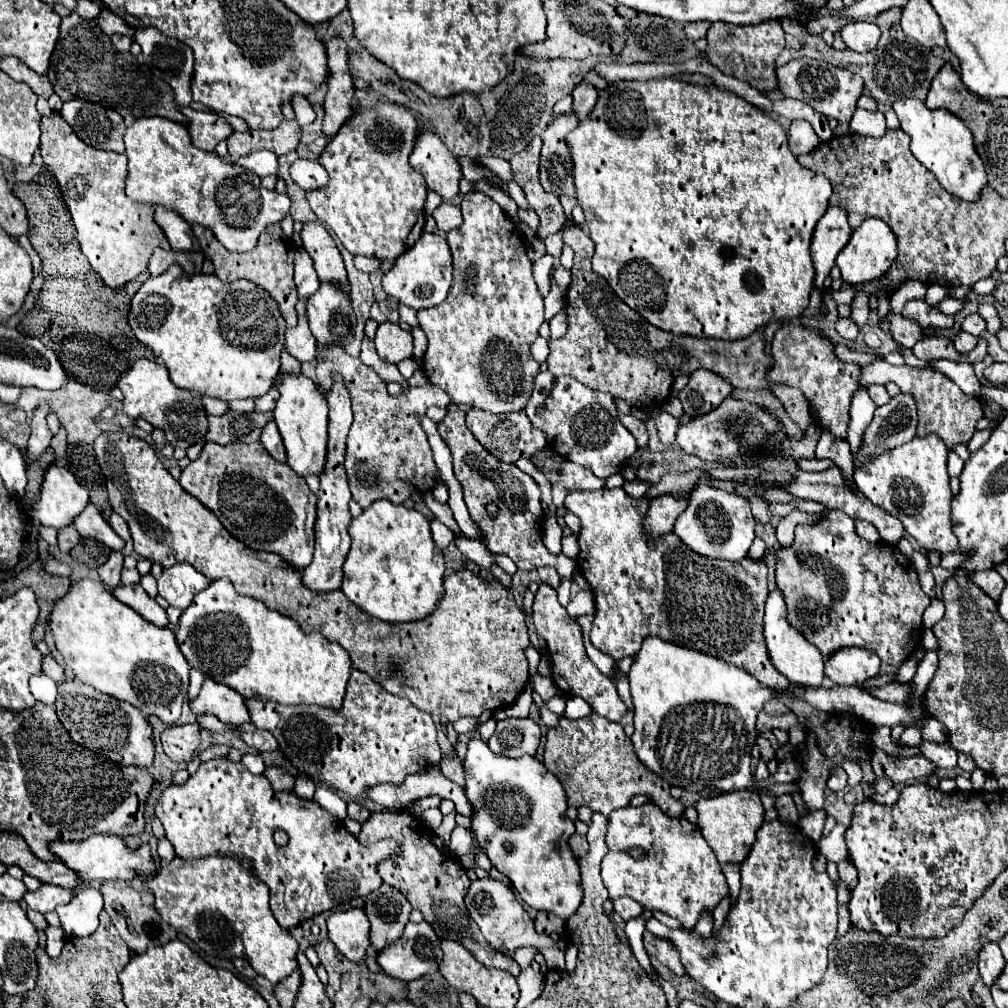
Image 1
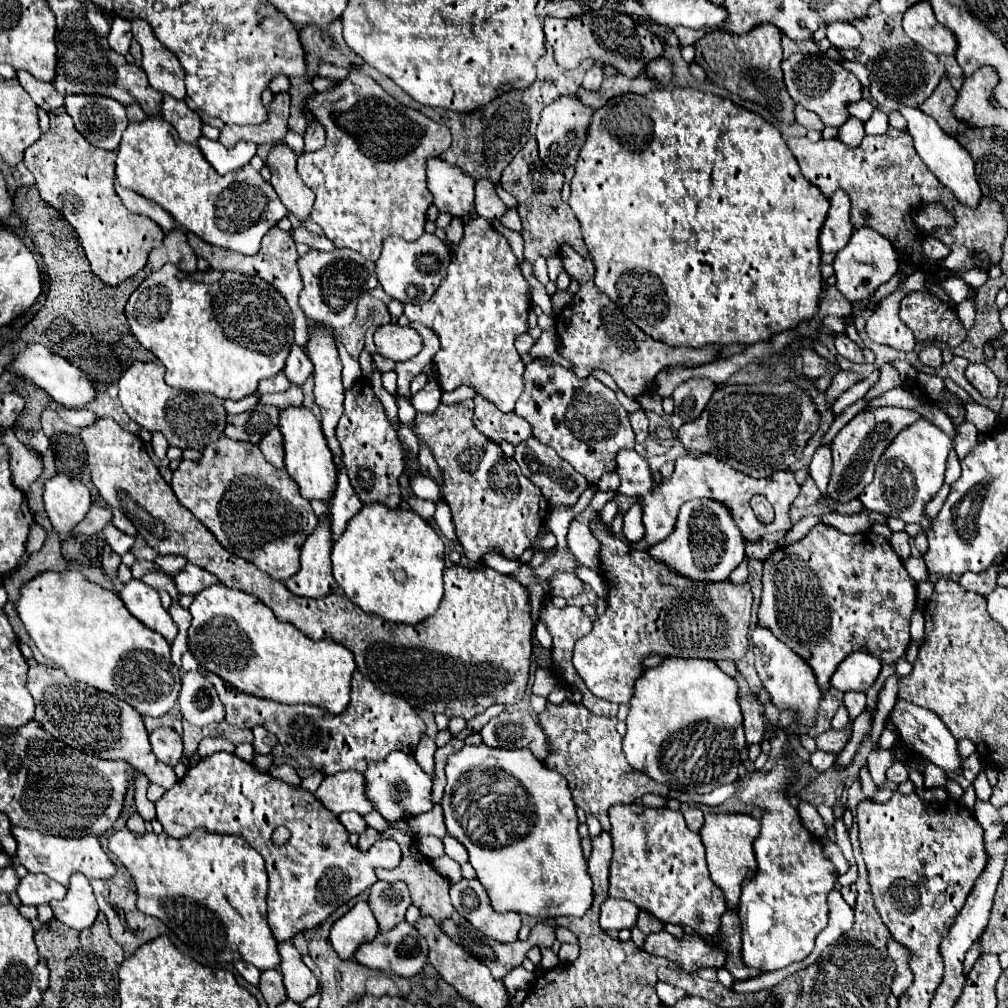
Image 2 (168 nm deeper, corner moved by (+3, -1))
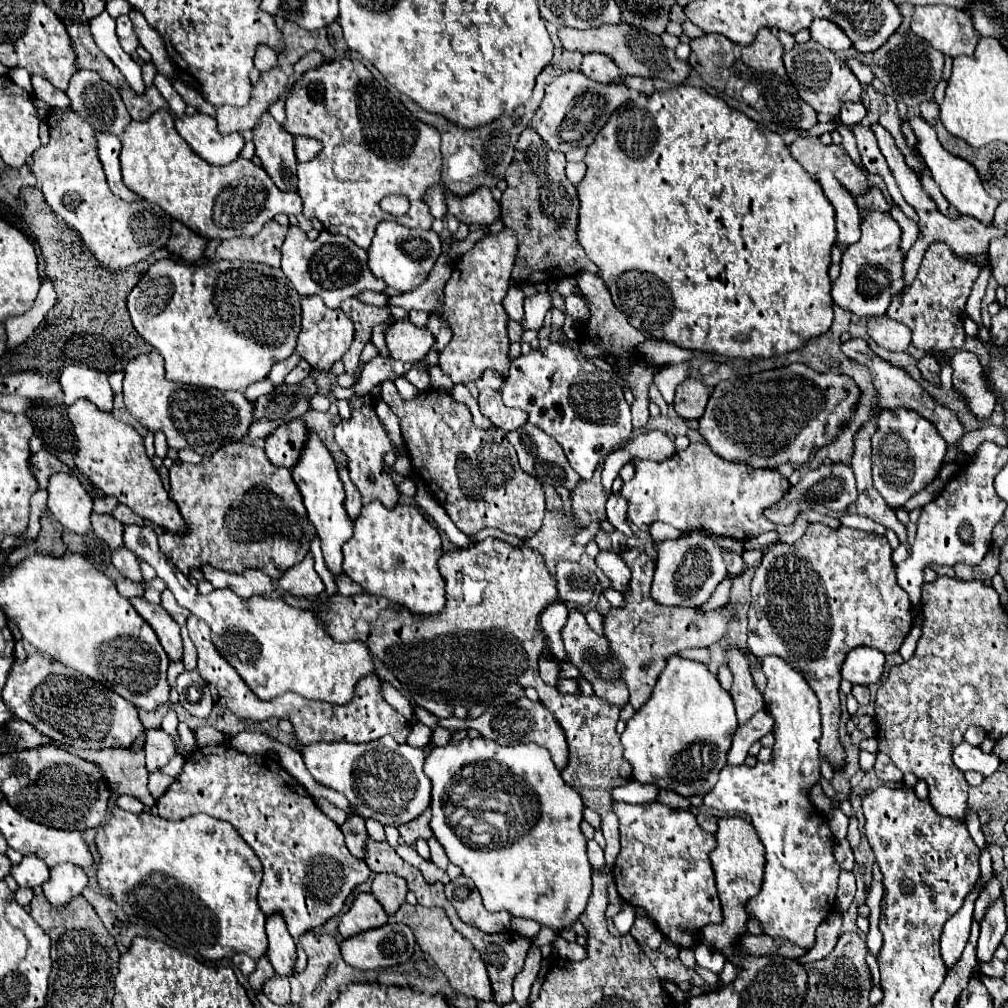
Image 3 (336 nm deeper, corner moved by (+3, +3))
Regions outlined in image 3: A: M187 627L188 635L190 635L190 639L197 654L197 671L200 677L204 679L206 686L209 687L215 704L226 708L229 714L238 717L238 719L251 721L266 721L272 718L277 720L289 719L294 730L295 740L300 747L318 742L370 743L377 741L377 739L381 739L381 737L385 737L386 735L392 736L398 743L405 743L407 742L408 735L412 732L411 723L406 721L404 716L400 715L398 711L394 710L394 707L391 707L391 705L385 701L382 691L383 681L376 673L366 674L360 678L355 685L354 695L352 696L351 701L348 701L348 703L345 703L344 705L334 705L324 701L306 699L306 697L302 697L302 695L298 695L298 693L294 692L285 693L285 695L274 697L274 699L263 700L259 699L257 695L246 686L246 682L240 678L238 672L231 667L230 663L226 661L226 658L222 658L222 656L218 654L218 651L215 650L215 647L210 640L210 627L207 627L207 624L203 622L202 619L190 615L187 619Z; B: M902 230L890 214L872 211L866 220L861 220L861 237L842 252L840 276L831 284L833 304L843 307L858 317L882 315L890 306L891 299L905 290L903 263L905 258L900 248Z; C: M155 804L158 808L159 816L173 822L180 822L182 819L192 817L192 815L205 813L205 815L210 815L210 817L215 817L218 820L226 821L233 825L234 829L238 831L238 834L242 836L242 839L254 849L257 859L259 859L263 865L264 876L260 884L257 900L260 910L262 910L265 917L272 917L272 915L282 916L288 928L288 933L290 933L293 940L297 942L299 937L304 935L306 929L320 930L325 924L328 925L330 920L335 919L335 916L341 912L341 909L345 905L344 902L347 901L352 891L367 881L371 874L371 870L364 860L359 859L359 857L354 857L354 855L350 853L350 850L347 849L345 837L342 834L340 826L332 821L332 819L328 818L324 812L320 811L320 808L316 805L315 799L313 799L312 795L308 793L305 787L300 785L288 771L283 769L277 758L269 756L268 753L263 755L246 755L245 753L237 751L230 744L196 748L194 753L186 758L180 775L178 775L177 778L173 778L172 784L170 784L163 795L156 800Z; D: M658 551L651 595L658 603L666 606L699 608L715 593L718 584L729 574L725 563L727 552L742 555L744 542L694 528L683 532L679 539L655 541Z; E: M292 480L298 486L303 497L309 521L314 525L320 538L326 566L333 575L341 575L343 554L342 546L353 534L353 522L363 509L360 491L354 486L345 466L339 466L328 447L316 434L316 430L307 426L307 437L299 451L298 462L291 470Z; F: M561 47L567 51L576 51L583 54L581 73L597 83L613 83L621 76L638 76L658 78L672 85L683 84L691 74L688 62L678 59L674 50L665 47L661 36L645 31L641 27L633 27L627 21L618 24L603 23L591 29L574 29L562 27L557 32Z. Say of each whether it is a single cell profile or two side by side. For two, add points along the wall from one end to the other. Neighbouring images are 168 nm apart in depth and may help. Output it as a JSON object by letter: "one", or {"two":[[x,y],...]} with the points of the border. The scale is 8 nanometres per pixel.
{"A":"one","B":"one","C":"one","D":"one","E":{"two":[[338,465],[336,471],[344,491],[343,506],[347,516],[353,521]]},"F":{"two":[[583,54],[593,51],[602,52],[618,67],[622,74]]}}

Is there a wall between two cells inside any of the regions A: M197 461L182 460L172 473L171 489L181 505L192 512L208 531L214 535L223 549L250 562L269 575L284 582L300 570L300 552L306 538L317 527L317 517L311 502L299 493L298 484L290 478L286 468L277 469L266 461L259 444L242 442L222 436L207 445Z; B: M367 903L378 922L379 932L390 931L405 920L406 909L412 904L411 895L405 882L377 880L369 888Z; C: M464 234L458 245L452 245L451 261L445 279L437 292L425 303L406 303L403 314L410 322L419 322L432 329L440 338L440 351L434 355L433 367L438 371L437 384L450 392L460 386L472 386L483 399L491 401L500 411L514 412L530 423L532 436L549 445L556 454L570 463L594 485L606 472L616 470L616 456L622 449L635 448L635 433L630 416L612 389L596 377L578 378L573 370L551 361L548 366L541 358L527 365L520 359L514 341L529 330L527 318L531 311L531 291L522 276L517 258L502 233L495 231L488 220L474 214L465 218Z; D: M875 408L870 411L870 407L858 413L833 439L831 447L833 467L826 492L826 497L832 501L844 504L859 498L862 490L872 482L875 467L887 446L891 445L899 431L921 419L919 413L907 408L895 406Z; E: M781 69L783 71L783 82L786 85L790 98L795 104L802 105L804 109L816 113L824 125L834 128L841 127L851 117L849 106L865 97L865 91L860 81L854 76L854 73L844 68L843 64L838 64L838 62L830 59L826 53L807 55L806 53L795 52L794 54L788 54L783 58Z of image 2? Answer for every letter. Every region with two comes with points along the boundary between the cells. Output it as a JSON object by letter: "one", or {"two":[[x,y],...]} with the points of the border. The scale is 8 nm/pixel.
{"A":"one","B":"one","C":{"two":[[525,365],[522,375],[523,386],[515,400],[513,411]]},"D":"one","E":"one"}

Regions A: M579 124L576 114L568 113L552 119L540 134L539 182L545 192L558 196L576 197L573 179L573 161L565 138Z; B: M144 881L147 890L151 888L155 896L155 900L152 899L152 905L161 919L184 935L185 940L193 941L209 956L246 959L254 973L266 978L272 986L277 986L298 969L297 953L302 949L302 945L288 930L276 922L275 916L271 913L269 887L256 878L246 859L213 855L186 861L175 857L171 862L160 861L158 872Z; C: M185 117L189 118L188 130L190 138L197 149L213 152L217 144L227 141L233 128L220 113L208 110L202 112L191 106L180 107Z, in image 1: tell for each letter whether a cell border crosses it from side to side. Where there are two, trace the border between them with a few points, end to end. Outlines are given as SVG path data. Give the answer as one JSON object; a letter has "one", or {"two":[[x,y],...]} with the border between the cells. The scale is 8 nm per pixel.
{"A":"one","B":"one","C":"one"}

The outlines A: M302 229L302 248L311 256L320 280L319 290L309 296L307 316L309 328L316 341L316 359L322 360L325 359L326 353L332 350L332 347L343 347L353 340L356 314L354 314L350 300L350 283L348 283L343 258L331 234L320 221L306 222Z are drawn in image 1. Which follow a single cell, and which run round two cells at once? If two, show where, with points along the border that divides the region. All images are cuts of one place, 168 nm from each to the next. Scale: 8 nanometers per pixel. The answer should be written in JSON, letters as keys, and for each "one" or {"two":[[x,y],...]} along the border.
{"A":{"two":[[320,283],[331,282],[349,299]]}}

